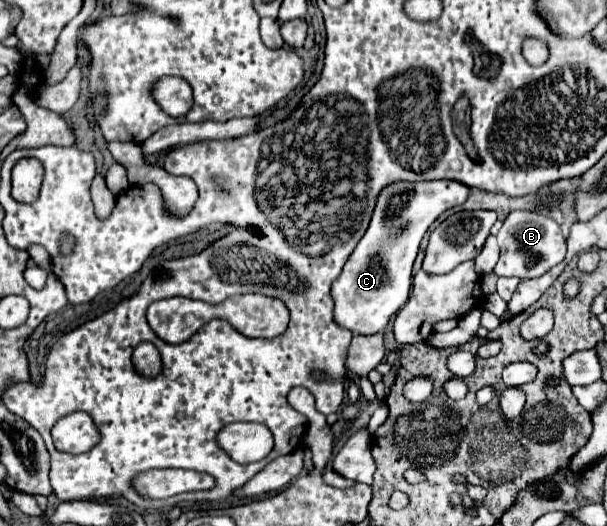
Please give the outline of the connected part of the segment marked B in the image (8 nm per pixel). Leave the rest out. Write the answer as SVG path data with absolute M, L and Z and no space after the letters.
M512 211L498 233L500 261L494 267L494 273L500 277L518 277L532 279L558 265L566 255L566 239L560 225L536 211Z

